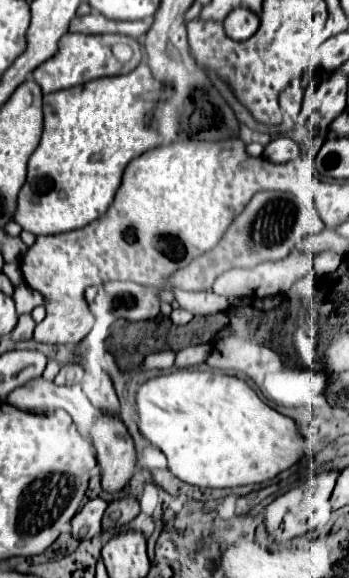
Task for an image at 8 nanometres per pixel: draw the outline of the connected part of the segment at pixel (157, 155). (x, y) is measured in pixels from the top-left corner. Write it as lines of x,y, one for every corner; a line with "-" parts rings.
223,139
223,141
175,141
175,143
169,143
169,145
159,145
159,147
153,147
149,151
145,151
143,155
135,157
125,173
123,173
123,181
121,181
121,187
117,189
115,193
115,199
111,203
111,207
107,209
107,213
99,219
95,219
93,223
89,223
87,227
83,229
77,229
77,231
67,231
67,233
57,233
57,235
45,235
45,237
37,237
37,241
27,249
27,253
21,257
21,271
23,271
23,279
25,283
33,289
33,291
39,291
43,295
43,301
45,301
45,319
41,323
37,323
35,327
35,341
39,343
49,343
49,345
55,345
55,343
71,343
71,345
77,345
93,327
93,313
87,309
87,301
83,297
83,291
91,285
99,285
99,283
105,283
105,281
135,281
139,285
155,285
155,287
165,287
165,279
179,267
185,267
187,263
191,263
195,257
203,255
205,251
213,249
217,243
219,243
219,237
223,237
223,233
227,231
227,225
231,225
231,221
243,211
243,207
251,201
251,197
257,193
257,191
267,191
267,187
263,185
273,185
271,189
277,189
277,191
285,191
287,189
287,179
291,175
291,171
287,167
293,167
293,161
287,161
287,163
273,163
273,175
271,175
271,163
263,157
251,157
245,153
245,143
241,139

